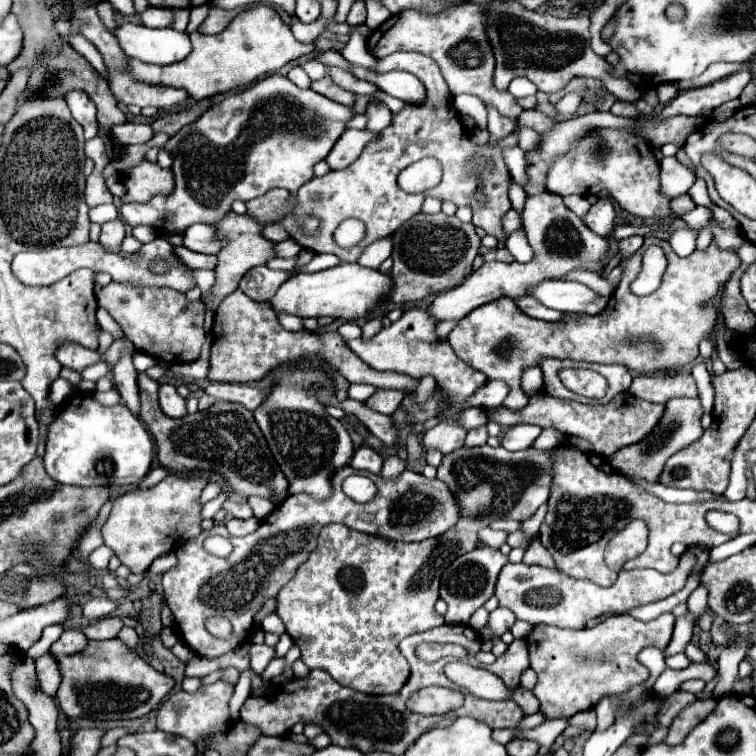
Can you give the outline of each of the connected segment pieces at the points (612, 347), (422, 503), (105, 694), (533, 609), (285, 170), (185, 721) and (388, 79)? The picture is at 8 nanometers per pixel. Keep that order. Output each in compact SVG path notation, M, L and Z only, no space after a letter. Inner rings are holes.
M646 236L642 248L620 264L620 284L630 284L634 280L634 274L640 270L640 258L650 244L664 248L668 270L660 288L648 296L636 296L628 286L618 286L606 310L598 316L580 314L568 322L534 320L522 314L522 310L514 306L514 300L500 298L464 316L450 332L448 340L456 354L470 362L470 366L484 372L490 380L502 380L508 384L510 392L504 406L510 410L522 410L522 406L526 406L520 378L526 368L540 366L540 358L622 364L640 374L676 372L698 358L698 344L714 332L718 310L704 302L712 300L730 280L730 274L740 266L740 258L736 250L718 250L718 246L712 244L706 250L696 250L692 258L680 258L672 252L668 240Z
M342 466L342 470L334 472L332 496L326 498L326 502L316 502L316 498L310 498L310 494L292 494L282 504L278 504L278 508L274 508L268 518L262 520L256 532L248 536L230 536L224 524L216 524L212 530L204 530L198 538L182 544L176 550L178 564L174 566L174 570L168 570L164 574L162 588L166 604L174 614L176 628L182 632L182 638L186 638L190 650L206 658L216 658L236 648L240 642L248 640L254 626L254 614L268 598L276 598L280 588L294 578L296 570L308 560L308 556L316 548L318 534L326 524L338 522L354 530L402 542L434 538L458 524L458 500L454 498L454 494L450 494L450 488L438 478L428 480L418 472L404 470L398 478L386 480L380 474L362 472L378 486L378 496L368 504L356 504L342 492L342 480L350 474L360 472L352 466ZM212 534L230 538L234 550L228 558L218 558L204 550L202 542ZM208 616L228 618L232 624L232 636L228 636L226 640L212 636L204 628L204 620Z
M92 640L84 652L56 656L62 672L58 704L70 718L90 720L124 720L140 718L154 710L174 688L174 678L150 668L146 660L124 646L122 640Z
M684 552L680 556L680 564L670 574L662 574L656 570L622 570L618 580L602 588L586 578L570 578L556 568L544 566L526 566L524 562L506 564L498 576L496 584L496 598L498 604L512 610L518 620L530 624L552 624L560 628L590 628L602 622L606 616L624 614L632 608L664 600L676 592L680 592L686 584L690 570L696 566L696 556L692 552ZM540 588L548 588L548 592L536 592ZM534 590L534 600L532 600Z
M272 74L260 82L256 82L254 86L250 86L248 90L240 92L240 94L234 94L234 96L228 96L226 100L222 100L218 106L212 106L210 110L206 110L196 122L184 126L176 136L172 136L168 142L166 142L166 150L168 154L174 158L174 164L172 164L172 170L174 170L174 176L176 176L176 188L170 196L166 196L166 200L150 200L150 202L144 202L144 204L138 204L138 202L124 202L120 206L120 214L122 214L122 208L124 208L124 220L134 228L134 226L154 226L154 230L158 230L158 234L162 232L186 232L188 226L196 224L196 222L204 222L204 224L216 224L224 218L224 214L230 212L230 206L234 200L254 200L262 194L266 194L268 190L272 188L286 188L286 190L298 190L304 182L312 180L314 178L314 164L324 160L328 156L328 152L332 150L334 142L340 138L340 134L346 130L346 122L352 118L352 110L348 106L342 106L334 100L328 100L324 98L322 94L314 92L314 90L300 90L298 86L294 86L286 76L280 76L280 74Z
M218 680L208 686L200 686L196 692L178 690L160 706L156 714L156 726L162 732L184 736L196 744L200 738L206 738L206 734L216 734L218 730L226 730L226 726L230 726L232 716L228 710L228 702L232 694L234 694L234 686L224 680Z
M350 64L350 66L352 66L352 74L356 78L362 78L362 80L368 80L368 82L376 84L380 90L388 92L394 98L400 98L400 100L410 102L410 104L420 104L426 98L424 84L416 76L412 76L408 72L370 74L370 70L366 70L362 66L354 66L354 64Z

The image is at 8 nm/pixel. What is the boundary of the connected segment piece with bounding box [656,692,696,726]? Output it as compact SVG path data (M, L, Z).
M674 692L672 696L668 696L668 700L662 702L662 708L660 708L658 716L656 716L656 724L670 726L670 722L676 718L676 714L680 714L680 710L686 708L686 706L690 706L694 700L696 700L694 694Z

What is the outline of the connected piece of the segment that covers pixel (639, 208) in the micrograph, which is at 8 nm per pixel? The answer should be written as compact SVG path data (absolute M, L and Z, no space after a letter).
M628 130L588 132L566 156L554 160L546 184L552 194L560 196L604 190L622 210L638 218L676 218L670 210L670 198L660 190L660 164L652 156L652 146Z

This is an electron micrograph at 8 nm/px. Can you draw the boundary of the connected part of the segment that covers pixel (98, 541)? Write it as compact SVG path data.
M108 500L108 502L102 506L100 514L96 516L96 520L94 520L94 522L92 522L92 526L88 528L88 532L82 536L82 540L80 540L80 544L78 544L78 550L76 550L76 554L78 554L78 558L80 558L80 560L84 560L84 562L86 562L86 560L88 560L88 556L90 556L90 552L104 544L100 528L104 526L104 522L106 522L106 518L108 518L110 510L112 510L112 500Z

